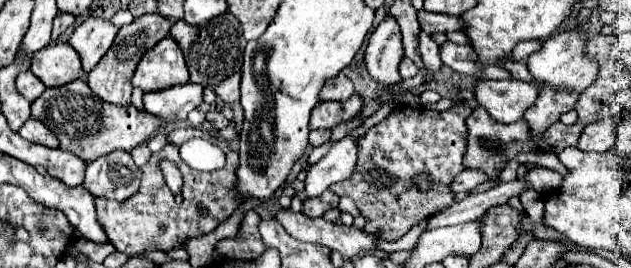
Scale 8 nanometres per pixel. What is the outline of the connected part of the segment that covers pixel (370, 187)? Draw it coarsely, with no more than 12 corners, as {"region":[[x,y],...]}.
{"region":[[396,107],[330,187],[398,241],[450,207],[470,107]]}

